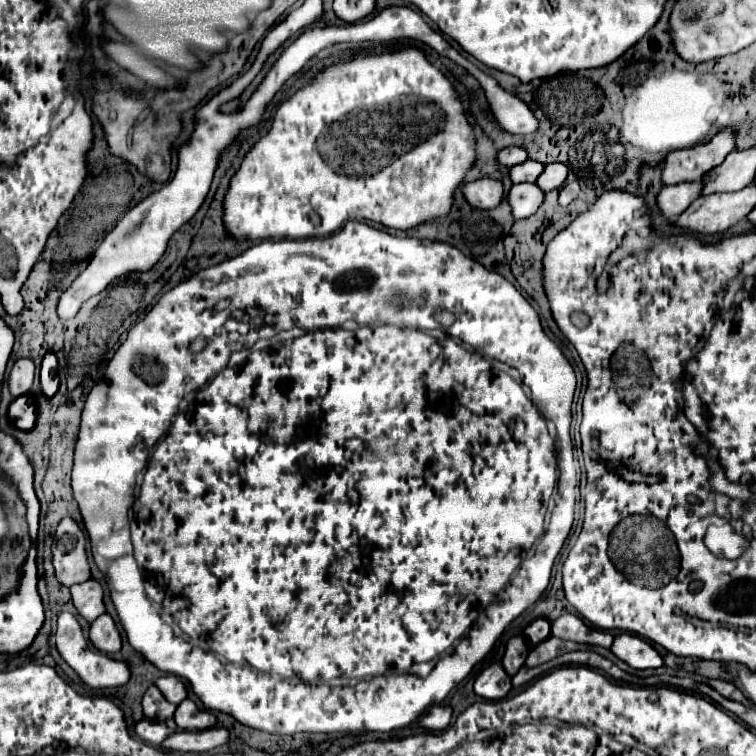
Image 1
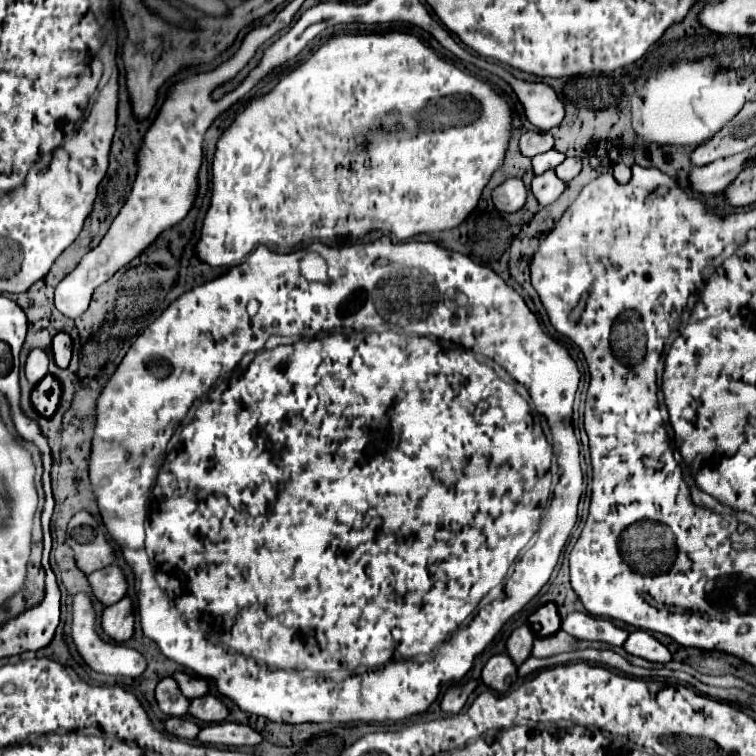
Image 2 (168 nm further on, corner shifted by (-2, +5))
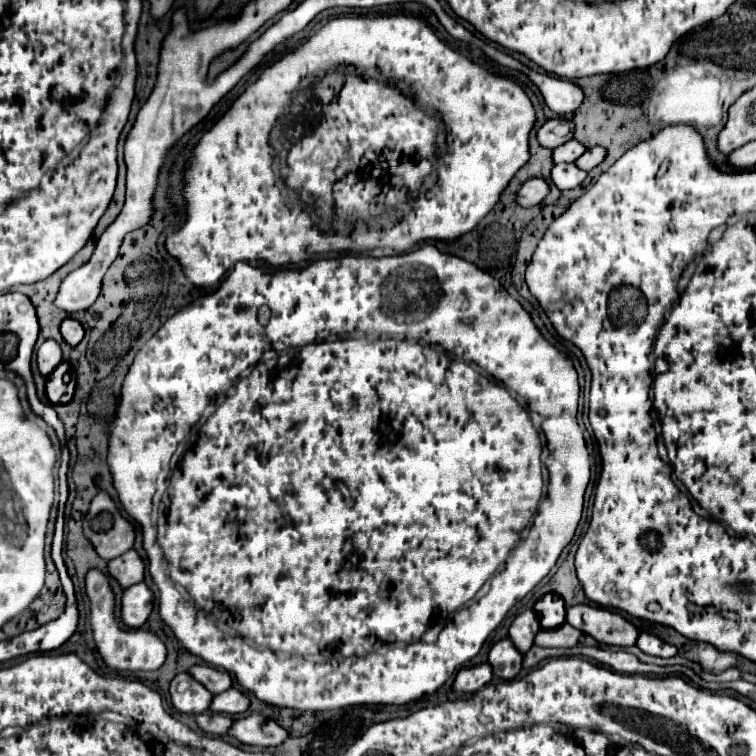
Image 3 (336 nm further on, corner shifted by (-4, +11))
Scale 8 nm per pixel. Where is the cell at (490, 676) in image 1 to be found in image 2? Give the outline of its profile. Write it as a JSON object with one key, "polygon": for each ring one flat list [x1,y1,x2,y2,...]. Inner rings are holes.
{"polygon":[[496,654,486,662,486,666,482,670,482,682,488,688,502,694,516,682,516,678,518,678,516,672,518,672,518,668,508,654]]}

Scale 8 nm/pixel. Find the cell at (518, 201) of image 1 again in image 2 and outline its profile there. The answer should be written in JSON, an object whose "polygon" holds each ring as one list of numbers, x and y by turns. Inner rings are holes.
{"polygon":[[548,170,546,174,540,174,532,180,532,194,536,196,536,200,540,202,540,206,546,206,546,204,552,204,554,200,560,198,560,194,564,192,566,188,566,182,562,182,554,170]]}

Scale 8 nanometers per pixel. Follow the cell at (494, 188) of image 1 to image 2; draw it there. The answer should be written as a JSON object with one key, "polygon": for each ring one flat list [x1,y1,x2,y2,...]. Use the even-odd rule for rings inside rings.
{"polygon":[[510,178,502,186,498,186,492,194,494,206,500,212,518,212,528,198,528,188,524,186,522,180]]}

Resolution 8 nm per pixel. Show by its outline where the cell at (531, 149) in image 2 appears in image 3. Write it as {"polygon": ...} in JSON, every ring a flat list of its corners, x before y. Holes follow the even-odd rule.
{"polygon":[[554,118,544,122,538,132,536,132,536,140,540,146,544,148,556,148,560,144,564,144,568,138,572,138,572,122,564,120,564,118]]}

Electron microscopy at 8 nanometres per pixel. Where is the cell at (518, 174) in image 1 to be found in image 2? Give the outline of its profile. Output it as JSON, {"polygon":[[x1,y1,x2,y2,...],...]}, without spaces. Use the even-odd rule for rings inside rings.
{"polygon":[[550,150,550,152,544,152,544,154,538,154,532,158,532,168,536,174,544,174,546,170,552,170,556,168,558,164,562,164,562,160,566,160,566,156,558,150]]}

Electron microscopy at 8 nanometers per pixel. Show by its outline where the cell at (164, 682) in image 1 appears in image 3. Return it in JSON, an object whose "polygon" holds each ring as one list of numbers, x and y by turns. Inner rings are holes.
{"polygon":[[192,666,188,670,188,674,194,680,198,680,200,684,204,684,204,688,208,688,208,692,212,692,212,694,220,694,232,686,230,674,224,670,212,668,212,666]]}

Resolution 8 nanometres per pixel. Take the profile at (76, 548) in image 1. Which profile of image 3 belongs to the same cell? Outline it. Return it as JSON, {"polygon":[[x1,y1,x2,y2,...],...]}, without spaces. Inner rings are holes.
{"polygon":[[106,492,96,494,92,500,82,520,82,532,104,560,122,556,134,544,134,526,120,514,116,502]]}

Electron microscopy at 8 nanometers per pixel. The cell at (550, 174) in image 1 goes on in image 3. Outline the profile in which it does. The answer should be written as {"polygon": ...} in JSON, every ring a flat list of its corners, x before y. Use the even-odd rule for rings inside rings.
{"polygon":[[596,146,596,148,590,148,590,150,586,150,578,160,576,160,576,166,580,168,580,170,592,170,594,166,598,166,602,160,604,160,604,156,606,156,606,150,604,148,600,148,600,146]]}

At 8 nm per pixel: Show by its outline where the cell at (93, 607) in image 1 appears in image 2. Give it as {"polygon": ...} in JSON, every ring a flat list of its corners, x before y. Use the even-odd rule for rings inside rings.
{"polygon":[[116,564,92,572,88,576,88,580,90,580,90,586,94,590,94,596,104,606,116,604,128,592,128,580,124,576,124,570,120,566,116,566]]}

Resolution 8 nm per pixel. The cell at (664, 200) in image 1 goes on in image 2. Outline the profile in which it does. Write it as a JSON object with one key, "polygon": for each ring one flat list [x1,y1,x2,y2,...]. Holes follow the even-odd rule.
{"polygon":[[742,152,742,154,734,154,730,158,714,160,706,166,696,166,690,172,690,186,702,194,704,192,706,194,722,192,734,182,736,174,740,174,744,170,744,166,748,164,750,158,752,158,750,152]]}

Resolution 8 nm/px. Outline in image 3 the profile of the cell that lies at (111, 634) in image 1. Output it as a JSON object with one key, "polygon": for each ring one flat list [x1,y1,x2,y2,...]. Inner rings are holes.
{"polygon":[[140,582,136,586,130,586,128,590,124,590,122,594,122,610,120,610,120,618,128,628,140,628,146,618,152,612,152,592,150,588]]}

